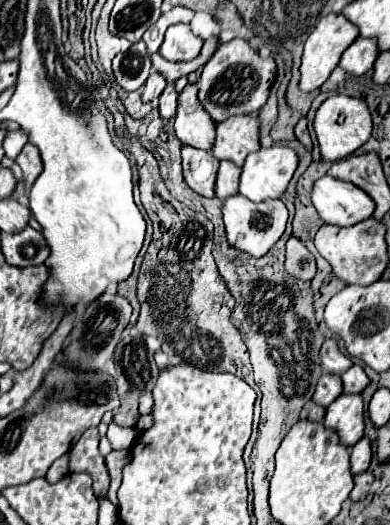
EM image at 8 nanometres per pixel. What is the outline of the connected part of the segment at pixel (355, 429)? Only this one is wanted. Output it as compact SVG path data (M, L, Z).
M343 393L327 407L327 415L323 423L339 433L343 445L353 447L363 437L363 429L365 429L363 397L359 393L353 395Z

